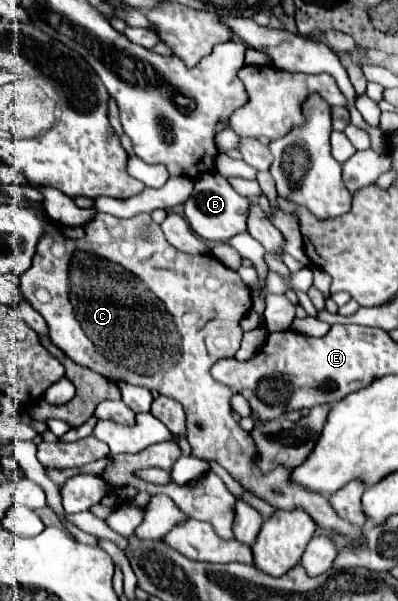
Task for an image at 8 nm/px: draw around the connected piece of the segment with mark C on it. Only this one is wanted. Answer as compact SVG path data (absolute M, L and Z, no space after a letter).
M98 213L82 227L50 223L46 235L38 243L32 267L20 277L20 281L20 291L44 317L48 337L74 363L112 381L126 381L130 385L156 389L158 393L182 403L186 411L186 439L194 457L218 463L245 490L278 509L300 507L310 513L320 527L346 535L350 543L360 539L360 529L348 521L342 521L338 513L334 513L328 497L322 497L322 493L310 493L310 489L298 489L298 485L290 485L290 469L278 467L270 473L262 473L258 465L254 465L254 441L250 441L250 433L242 431L232 417L232 391L224 383L214 381L210 375L210 367L218 359L234 357L238 351L244 335L240 319L252 307L250 289L236 271L224 267L216 257L188 255L178 251L166 241L160 225L154 223L148 213L140 213L130 219Z

